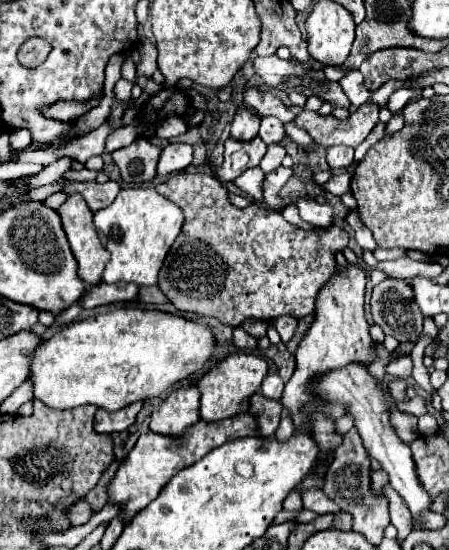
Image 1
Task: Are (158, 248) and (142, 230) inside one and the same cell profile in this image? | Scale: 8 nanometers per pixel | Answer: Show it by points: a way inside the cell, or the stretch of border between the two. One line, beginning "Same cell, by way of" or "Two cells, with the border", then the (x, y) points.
Same cell, by way of (149, 239)

